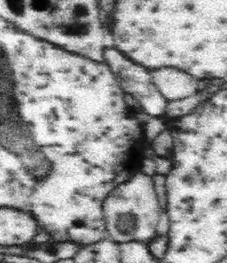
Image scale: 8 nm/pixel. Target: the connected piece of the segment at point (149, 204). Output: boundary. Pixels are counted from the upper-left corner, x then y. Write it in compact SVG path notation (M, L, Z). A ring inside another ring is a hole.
M138 172L128 182L112 190L104 201L103 215L108 237L117 243L151 242L157 237L157 220L162 210L155 192L153 179L142 172Z

